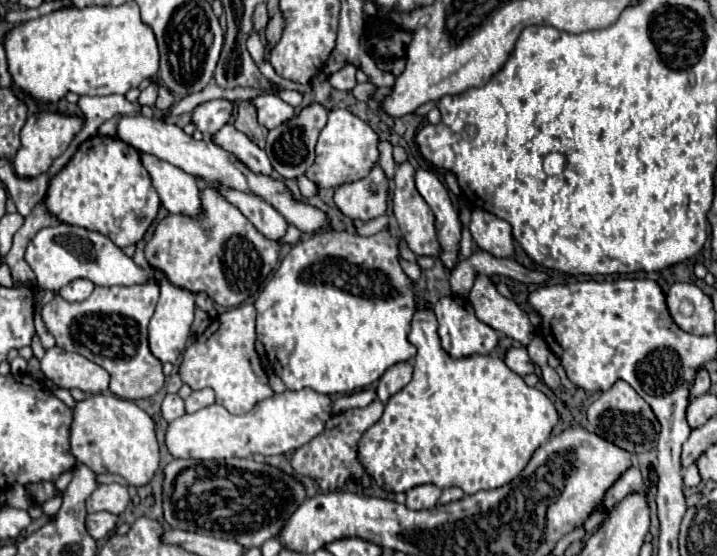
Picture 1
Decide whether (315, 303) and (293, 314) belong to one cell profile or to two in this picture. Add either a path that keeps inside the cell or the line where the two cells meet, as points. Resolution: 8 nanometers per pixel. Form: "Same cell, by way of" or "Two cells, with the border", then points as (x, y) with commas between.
Same cell, by way of (306, 301)

